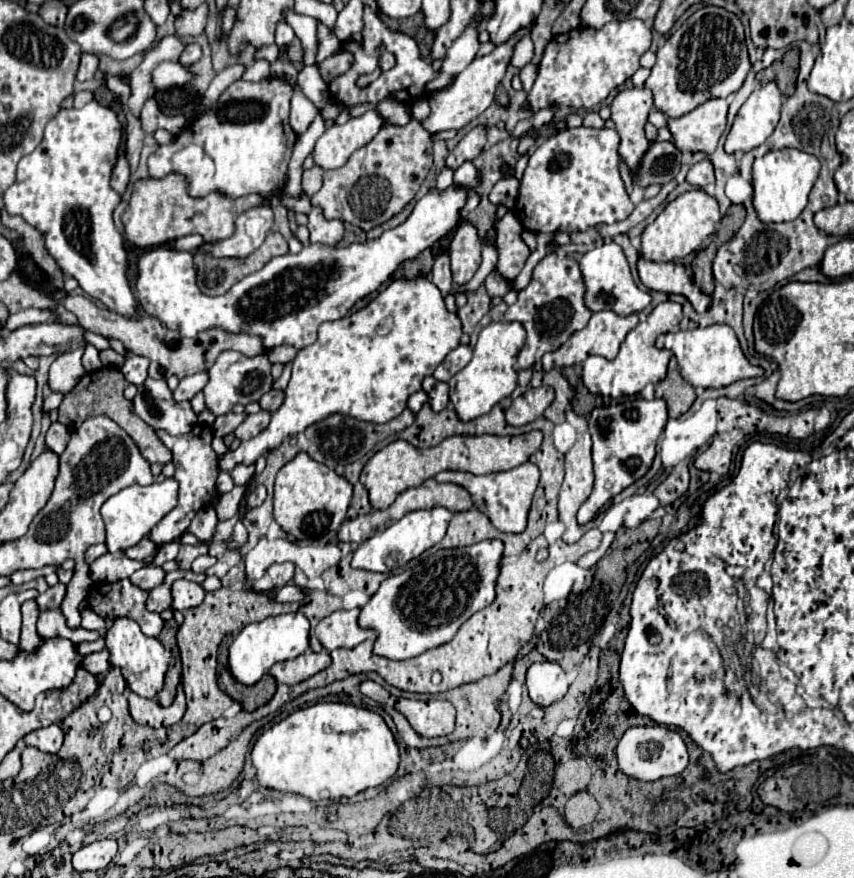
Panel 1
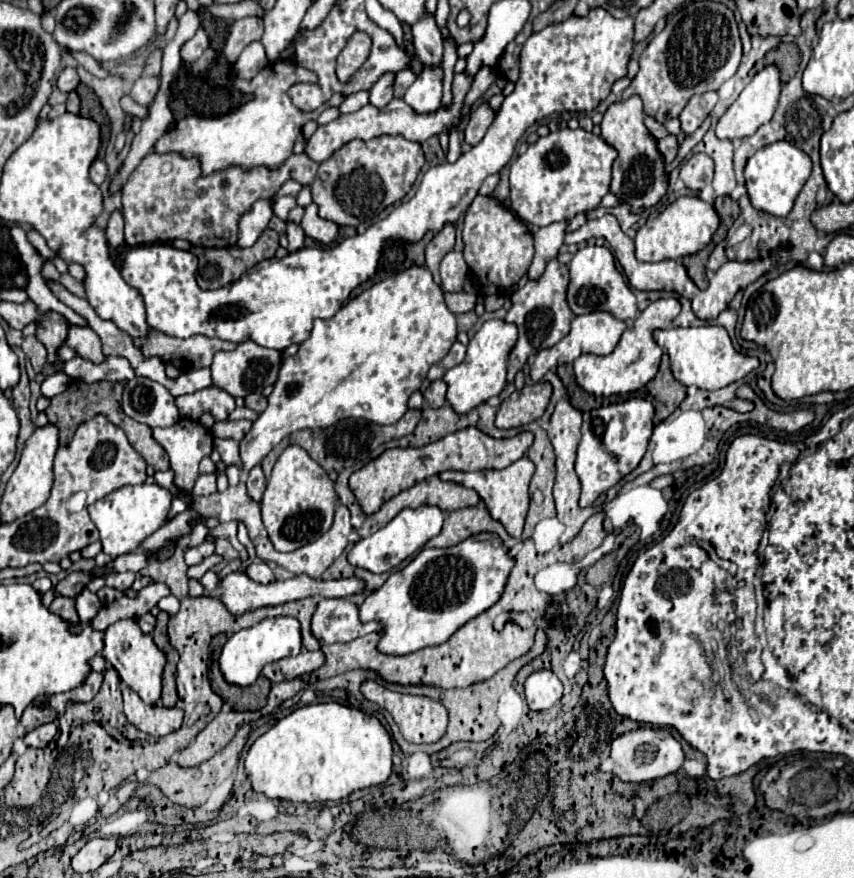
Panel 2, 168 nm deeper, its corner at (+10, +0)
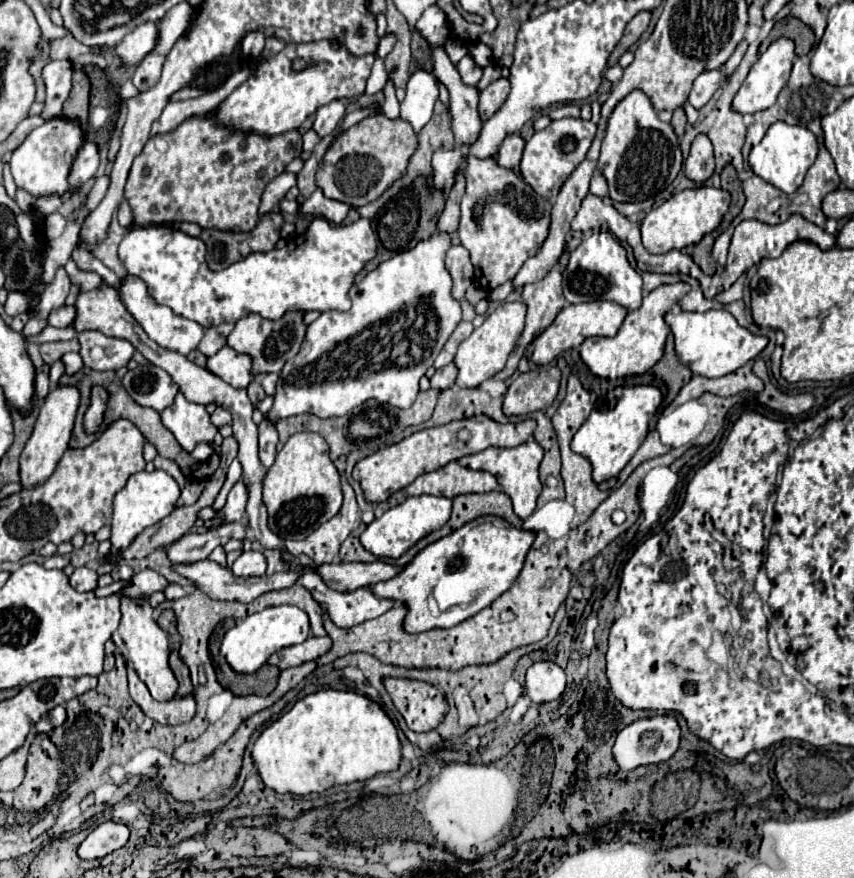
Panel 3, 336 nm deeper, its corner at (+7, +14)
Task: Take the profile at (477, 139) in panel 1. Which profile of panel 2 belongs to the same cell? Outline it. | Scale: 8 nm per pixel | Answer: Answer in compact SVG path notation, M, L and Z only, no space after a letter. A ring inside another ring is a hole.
M488 104L478 106L478 108L470 114L470 120L468 120L468 124L466 124L464 142L470 144L470 146L478 144L478 142L484 138L484 134L486 134L486 130L488 130L488 126L492 124L492 120L494 120L494 112L490 110L490 106L488 106Z

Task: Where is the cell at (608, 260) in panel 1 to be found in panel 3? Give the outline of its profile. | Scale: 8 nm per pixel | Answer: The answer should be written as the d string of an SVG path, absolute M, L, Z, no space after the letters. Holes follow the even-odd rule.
M607 232L591 236L571 252L569 264L563 272L563 294L571 304L591 302L591 300L611 300L627 310L639 308L641 304L641 274L627 260L627 250Z

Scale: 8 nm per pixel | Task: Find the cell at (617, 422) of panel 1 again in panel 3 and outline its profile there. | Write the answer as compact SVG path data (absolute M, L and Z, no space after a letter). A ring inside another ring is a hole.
M655 386L615 388L595 402L589 418L571 440L571 450L591 462L595 482L609 480L625 468L649 432L649 414L655 414L661 402L663 394Z

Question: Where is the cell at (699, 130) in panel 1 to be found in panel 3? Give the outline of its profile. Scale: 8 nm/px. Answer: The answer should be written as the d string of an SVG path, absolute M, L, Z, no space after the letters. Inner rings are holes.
M705 70L701 72L695 82L693 82L693 90L689 94L689 102L699 110L703 108L711 96L715 94L717 86L719 86L719 80L721 80L721 72L719 70Z

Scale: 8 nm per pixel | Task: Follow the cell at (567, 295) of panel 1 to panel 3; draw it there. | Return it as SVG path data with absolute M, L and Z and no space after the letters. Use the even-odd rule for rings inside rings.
M555 266L543 280L539 280L535 284L525 284L523 302L527 304L525 330L523 330L521 338L517 340L517 346L511 352L505 368L495 376L497 380L507 380L517 370L517 364L519 364L525 348L535 338L535 334L545 330L555 320L559 310L563 308L565 300L563 300L563 290L561 290L559 266Z

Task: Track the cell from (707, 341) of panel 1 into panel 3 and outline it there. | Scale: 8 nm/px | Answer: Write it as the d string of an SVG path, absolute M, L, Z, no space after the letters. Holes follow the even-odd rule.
M681 310L679 313L667 313L664 319L672 334L675 334L675 352L681 364L689 366L693 374L705 378L721 378L735 372L753 360L769 342L765 336L755 336L747 328L739 326L727 310L707 310L701 313Z

